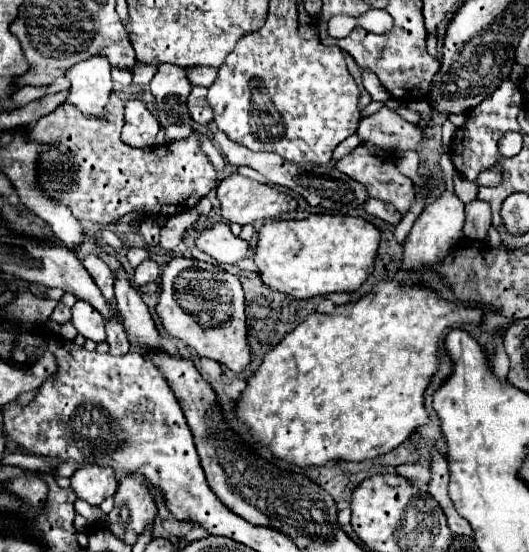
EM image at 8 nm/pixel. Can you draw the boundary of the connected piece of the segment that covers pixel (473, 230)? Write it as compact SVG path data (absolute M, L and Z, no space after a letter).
M474 200L466 204L466 222L464 236L472 240L486 240L490 228L490 206L482 200Z

